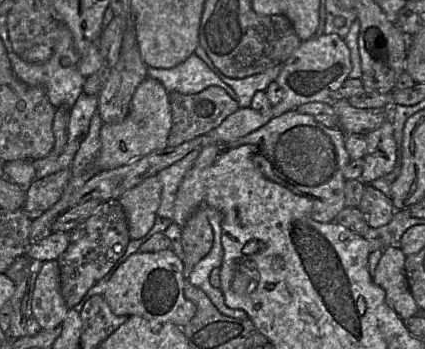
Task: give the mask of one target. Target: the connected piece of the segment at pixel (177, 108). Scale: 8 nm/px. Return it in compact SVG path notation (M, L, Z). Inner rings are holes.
M210 86L199 93L190 95L175 91L169 92L169 102L171 106L172 126L167 144L170 147L179 146L210 132L240 108L238 102L218 86Z

